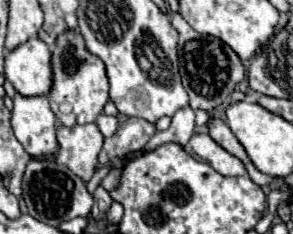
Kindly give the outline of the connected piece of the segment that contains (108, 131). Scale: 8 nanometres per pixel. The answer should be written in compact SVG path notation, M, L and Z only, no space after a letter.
M101 115L101 117L97 119L97 125L99 125L99 129L101 129L103 137L111 137L111 135L117 131L119 121L117 121L117 117L107 117L107 115Z

